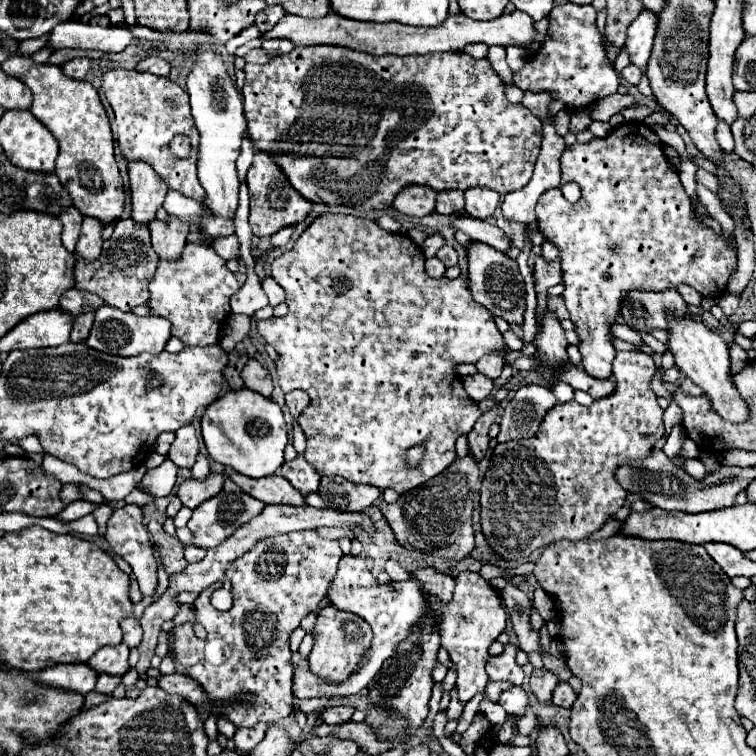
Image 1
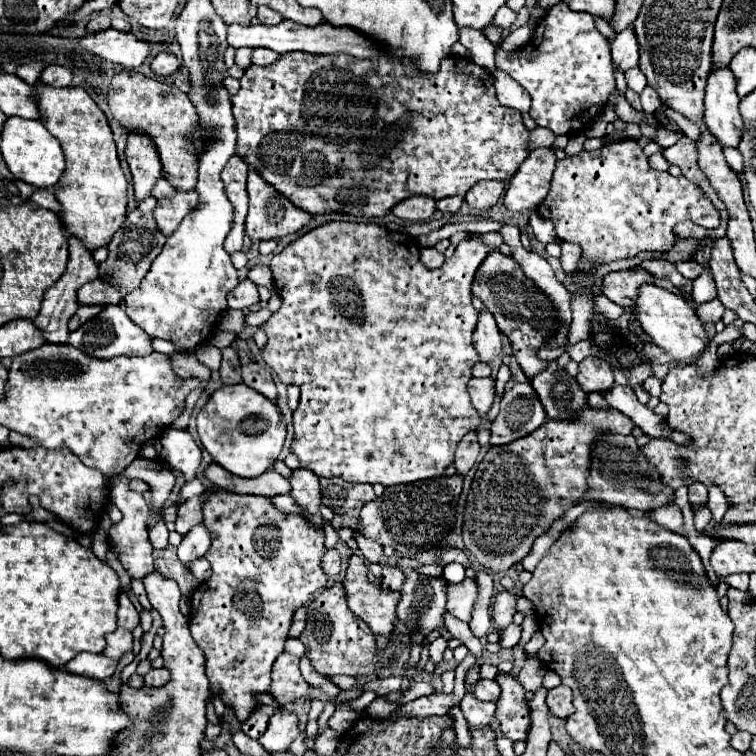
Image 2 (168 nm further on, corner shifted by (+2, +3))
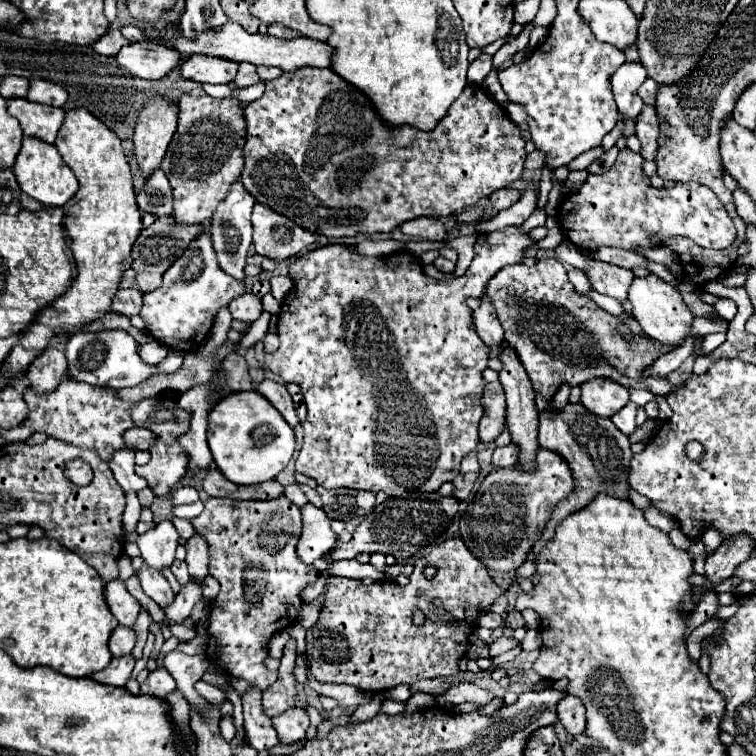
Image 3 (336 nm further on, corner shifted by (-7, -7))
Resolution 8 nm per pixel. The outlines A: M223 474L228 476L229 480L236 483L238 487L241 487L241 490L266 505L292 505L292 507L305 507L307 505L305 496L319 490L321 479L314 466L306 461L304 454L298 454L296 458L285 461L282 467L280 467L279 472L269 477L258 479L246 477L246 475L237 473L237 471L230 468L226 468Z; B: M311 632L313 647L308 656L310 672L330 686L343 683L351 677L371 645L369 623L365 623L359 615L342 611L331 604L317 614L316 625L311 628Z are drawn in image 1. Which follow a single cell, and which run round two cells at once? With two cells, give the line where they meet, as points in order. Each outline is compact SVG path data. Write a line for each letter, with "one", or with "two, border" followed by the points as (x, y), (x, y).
A: two, border (277, 473), (283, 476), (304, 496)
B: one

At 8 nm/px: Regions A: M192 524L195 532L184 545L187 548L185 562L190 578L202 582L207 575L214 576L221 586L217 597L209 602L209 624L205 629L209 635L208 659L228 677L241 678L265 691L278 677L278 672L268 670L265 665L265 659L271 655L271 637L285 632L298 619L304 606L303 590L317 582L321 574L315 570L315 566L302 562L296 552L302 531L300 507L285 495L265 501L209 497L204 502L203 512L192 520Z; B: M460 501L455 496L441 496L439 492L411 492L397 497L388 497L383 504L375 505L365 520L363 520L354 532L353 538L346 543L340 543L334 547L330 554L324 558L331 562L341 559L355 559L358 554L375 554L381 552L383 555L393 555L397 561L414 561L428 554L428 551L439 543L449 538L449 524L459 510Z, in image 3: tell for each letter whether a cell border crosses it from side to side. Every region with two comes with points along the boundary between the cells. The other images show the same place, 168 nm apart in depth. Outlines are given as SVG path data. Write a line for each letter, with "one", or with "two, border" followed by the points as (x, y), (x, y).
A: two, border (195, 531), (204, 538), (208, 545), (209, 558), (207, 570), (209, 574)
B: one

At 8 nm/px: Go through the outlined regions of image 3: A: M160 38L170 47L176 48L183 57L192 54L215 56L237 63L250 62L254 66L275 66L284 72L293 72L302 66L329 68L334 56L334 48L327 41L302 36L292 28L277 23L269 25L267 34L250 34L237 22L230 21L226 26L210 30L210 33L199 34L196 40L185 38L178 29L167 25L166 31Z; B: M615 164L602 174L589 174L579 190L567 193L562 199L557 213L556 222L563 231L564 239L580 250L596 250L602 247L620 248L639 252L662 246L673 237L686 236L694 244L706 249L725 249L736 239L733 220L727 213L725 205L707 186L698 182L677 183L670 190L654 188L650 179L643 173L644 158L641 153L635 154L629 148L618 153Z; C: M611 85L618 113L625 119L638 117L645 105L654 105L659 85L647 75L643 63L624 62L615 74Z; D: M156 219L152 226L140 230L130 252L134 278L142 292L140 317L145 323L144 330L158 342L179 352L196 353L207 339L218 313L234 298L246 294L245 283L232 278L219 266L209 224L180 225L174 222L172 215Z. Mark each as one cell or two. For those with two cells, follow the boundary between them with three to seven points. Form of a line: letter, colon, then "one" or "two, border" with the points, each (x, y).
A: two, border (268, 33), (282, 38), (297, 37), (299, 34)
B: one
C: two, border (647, 76), (637, 88), (638, 96), (646, 104)
D: two, border (203, 224), (199, 232), (162, 274), (160, 285), (142, 294)

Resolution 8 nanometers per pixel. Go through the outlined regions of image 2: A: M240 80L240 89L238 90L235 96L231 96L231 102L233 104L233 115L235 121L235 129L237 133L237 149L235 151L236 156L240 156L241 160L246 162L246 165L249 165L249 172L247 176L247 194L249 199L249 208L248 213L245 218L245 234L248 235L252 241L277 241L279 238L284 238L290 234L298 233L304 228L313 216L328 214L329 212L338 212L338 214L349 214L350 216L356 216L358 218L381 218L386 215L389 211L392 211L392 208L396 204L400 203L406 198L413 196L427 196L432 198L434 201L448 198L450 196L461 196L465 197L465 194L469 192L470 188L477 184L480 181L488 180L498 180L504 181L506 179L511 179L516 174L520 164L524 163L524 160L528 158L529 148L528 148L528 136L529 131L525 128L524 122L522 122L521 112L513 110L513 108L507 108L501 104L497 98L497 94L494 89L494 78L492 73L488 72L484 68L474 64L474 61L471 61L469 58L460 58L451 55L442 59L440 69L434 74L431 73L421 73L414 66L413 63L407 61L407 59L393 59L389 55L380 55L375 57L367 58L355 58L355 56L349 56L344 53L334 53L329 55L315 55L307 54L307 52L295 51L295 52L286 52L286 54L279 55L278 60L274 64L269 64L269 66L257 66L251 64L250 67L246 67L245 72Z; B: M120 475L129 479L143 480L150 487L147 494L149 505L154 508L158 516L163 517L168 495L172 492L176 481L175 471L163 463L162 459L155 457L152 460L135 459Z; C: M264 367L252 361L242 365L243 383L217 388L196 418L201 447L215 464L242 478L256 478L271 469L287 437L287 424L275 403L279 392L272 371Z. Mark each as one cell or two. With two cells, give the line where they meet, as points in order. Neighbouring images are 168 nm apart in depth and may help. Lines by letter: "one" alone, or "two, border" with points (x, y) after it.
A: two, border (249, 169), (253, 169), (298, 208), (307, 211), (312, 216)
B: one
C: two, border (242, 383), (253, 387), (274, 401)

